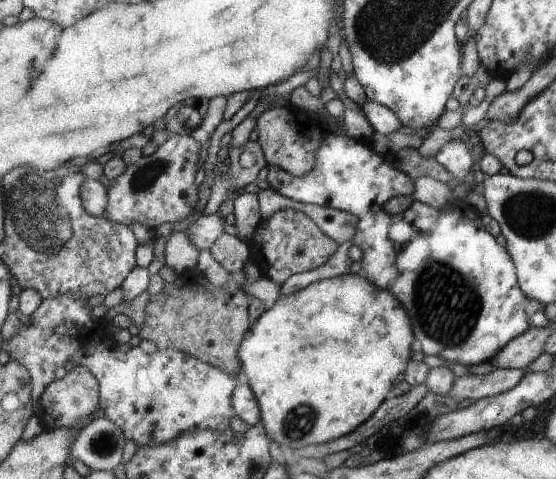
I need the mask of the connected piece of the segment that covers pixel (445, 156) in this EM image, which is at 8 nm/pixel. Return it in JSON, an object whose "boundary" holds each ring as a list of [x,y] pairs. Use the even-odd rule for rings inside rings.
{"boundary":[[[452,140],[441,146],[435,159],[453,176],[454,183],[462,183],[470,174],[470,168],[474,164],[472,156],[468,154],[468,148],[462,142]]]}

